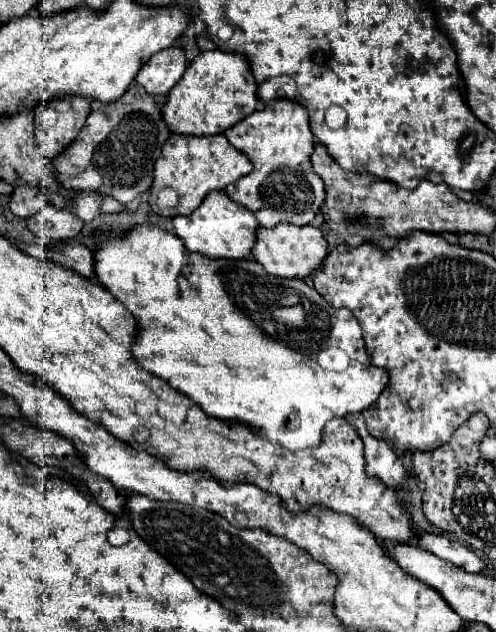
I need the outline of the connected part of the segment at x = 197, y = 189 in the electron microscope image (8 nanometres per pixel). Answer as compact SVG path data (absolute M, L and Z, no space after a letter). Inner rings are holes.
M172 133L168 141L164 143L162 155L154 165L154 185L150 189L152 195L152 207L156 213L162 215L180 215L180 213L192 213L204 199L204 195L212 189L224 189L226 185L238 181L240 177L248 175L252 171L252 163L244 153L240 153L234 145L228 143L224 135L216 137L188 137L180 133ZM162 189L174 189L178 193L178 205L176 207L158 207L156 195Z

